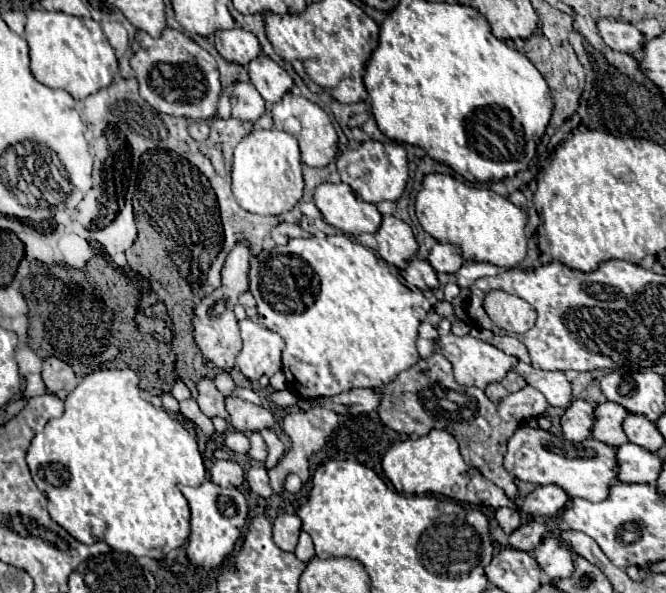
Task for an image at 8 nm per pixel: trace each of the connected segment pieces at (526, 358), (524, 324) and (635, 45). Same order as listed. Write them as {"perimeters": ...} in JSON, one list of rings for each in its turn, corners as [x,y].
{"perimeters":[[[[474,325],[470,327],[470,335],[472,337],[476,337],[476,339],[482,339],[482,341],[486,341],[486,343],[490,343],[490,345],[494,345],[494,347],[498,347],[498,349],[502,349],[504,353],[508,353],[508,355],[514,355],[514,357],[518,357],[520,361],[524,361],[524,363],[530,363],[530,355],[528,355],[528,349],[516,339],[516,337],[510,337],[510,335],[504,335],[504,337],[498,337],[498,335],[494,335],[492,331],[484,331],[484,329],[476,329]]],[[[504,291],[488,293],[484,301],[488,317],[506,331],[528,331],[536,321],[536,311],[520,297],[512,297]]],[[[600,19],[598,31],[600,31],[602,39],[606,41],[606,45],[610,45],[614,51],[622,51],[622,53],[632,55],[634,51],[644,47],[644,35],[632,23],[614,21],[614,19]]]]}

